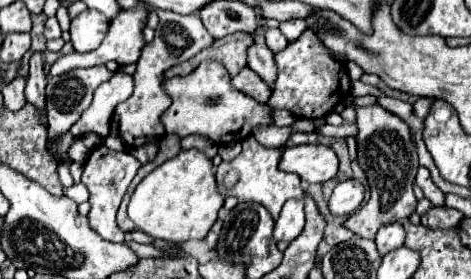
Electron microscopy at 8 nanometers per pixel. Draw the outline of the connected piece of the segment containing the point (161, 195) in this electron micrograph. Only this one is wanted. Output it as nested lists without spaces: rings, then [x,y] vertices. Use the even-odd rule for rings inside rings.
[[[192,148],[166,160],[138,184],[128,204],[128,216],[148,236],[182,244],[186,240],[206,238],[222,204],[224,198],[216,190],[212,162],[200,150]]]

